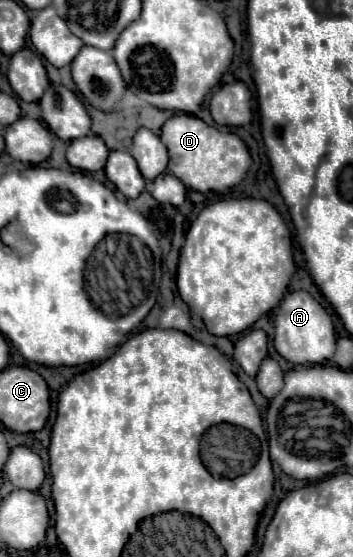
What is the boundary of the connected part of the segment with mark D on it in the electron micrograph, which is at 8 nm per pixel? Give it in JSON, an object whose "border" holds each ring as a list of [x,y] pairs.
{"border":[[[173,115],[161,129],[161,141],[169,151],[169,167],[167,171],[177,175],[185,183],[185,187],[207,193],[207,191],[225,191],[235,187],[247,173],[249,167],[249,151],[245,143],[233,135],[217,131],[209,127],[195,115]]]}

